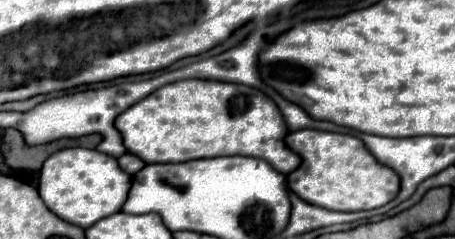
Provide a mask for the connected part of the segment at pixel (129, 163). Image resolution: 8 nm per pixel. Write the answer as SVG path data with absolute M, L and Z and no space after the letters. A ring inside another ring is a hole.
M126 153L126 155L122 155L122 157L118 159L118 165L120 165L120 169L124 169L128 175L134 175L134 173L138 173L138 171L144 167L144 161L140 161L136 155Z

